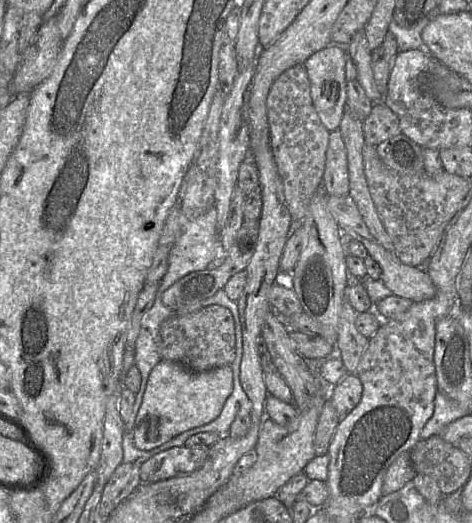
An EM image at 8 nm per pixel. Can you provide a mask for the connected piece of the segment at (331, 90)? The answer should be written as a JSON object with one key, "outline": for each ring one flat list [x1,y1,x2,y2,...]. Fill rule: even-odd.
{"outline":[[330,44,312,54,302,65,307,72,312,102,321,122,329,132,338,130,347,101,345,49,336,44]]}

